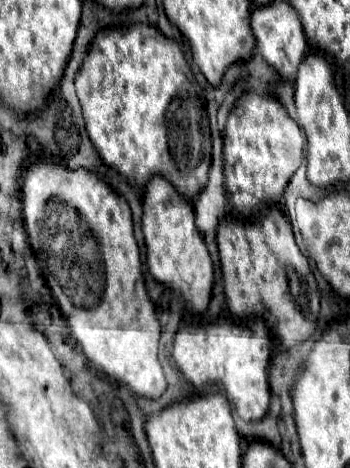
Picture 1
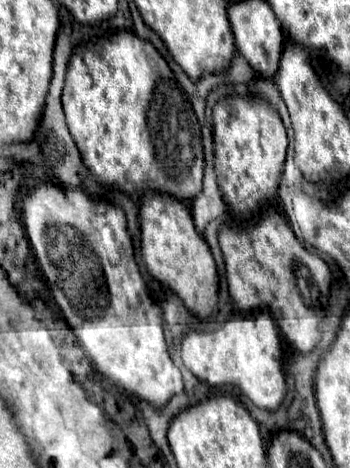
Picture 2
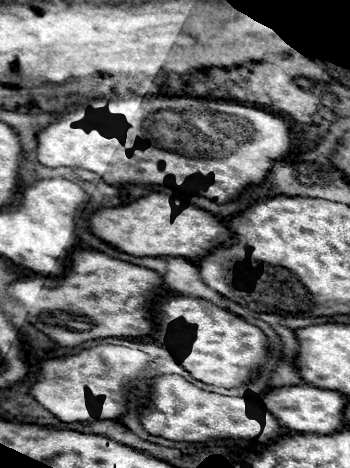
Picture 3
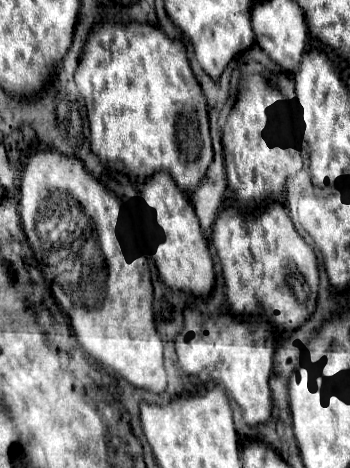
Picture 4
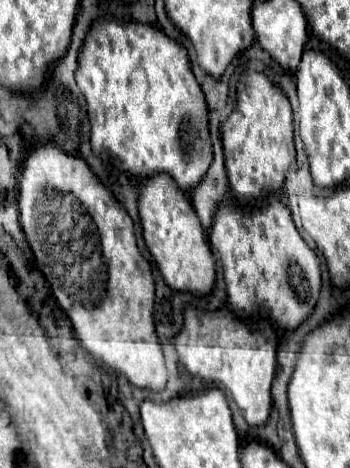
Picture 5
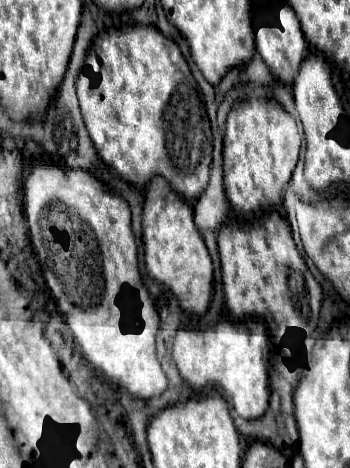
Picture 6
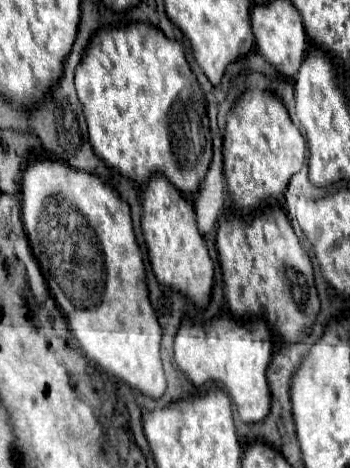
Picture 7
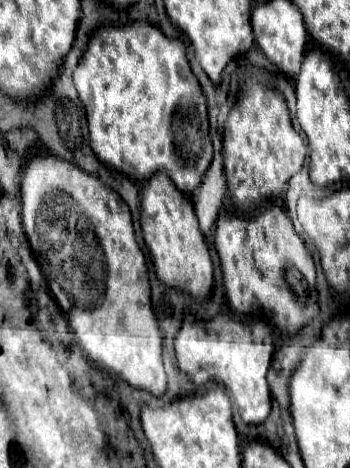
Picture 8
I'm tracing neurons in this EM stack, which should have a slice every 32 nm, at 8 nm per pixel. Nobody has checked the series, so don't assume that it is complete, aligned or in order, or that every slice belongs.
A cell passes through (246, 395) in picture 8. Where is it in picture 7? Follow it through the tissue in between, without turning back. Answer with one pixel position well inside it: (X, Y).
(226, 353)

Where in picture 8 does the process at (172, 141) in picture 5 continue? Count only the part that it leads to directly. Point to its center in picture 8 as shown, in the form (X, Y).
(133, 79)

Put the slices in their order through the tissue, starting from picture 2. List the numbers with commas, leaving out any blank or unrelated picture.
2, 3, 6, 1, 7, 8, 4, 5

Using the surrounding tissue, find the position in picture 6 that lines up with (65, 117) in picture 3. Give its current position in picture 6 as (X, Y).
(115, 383)

